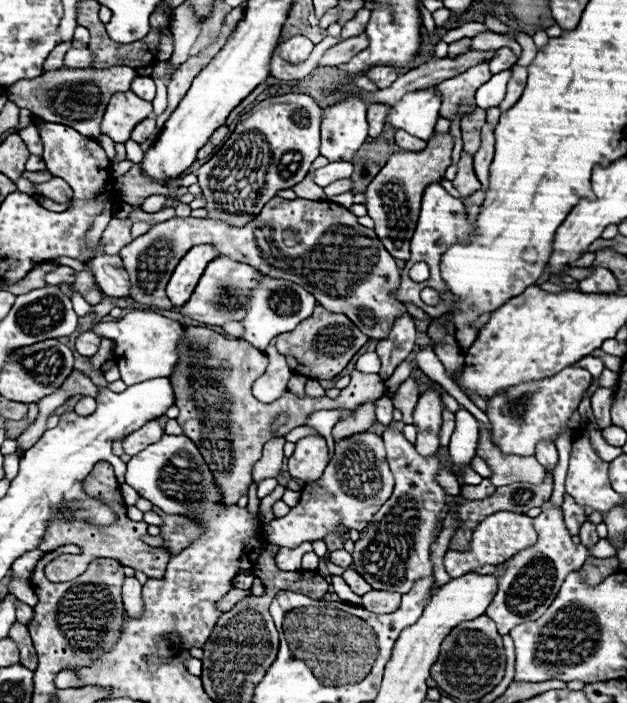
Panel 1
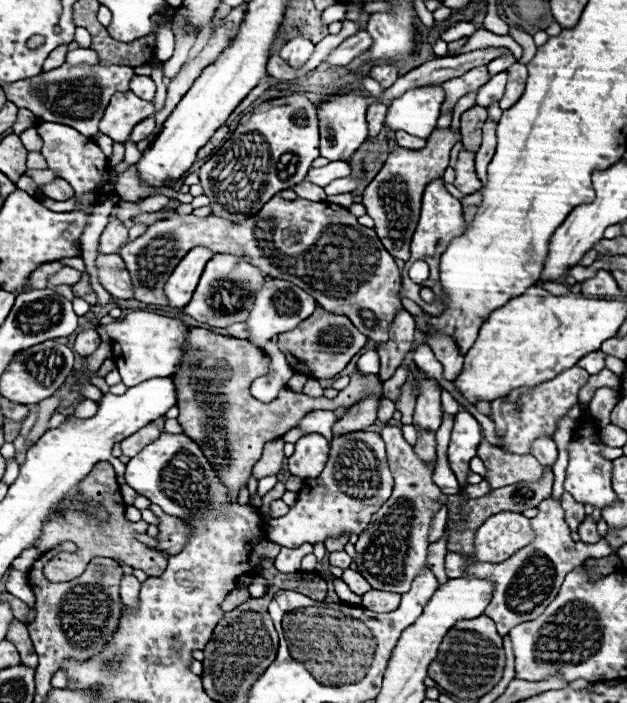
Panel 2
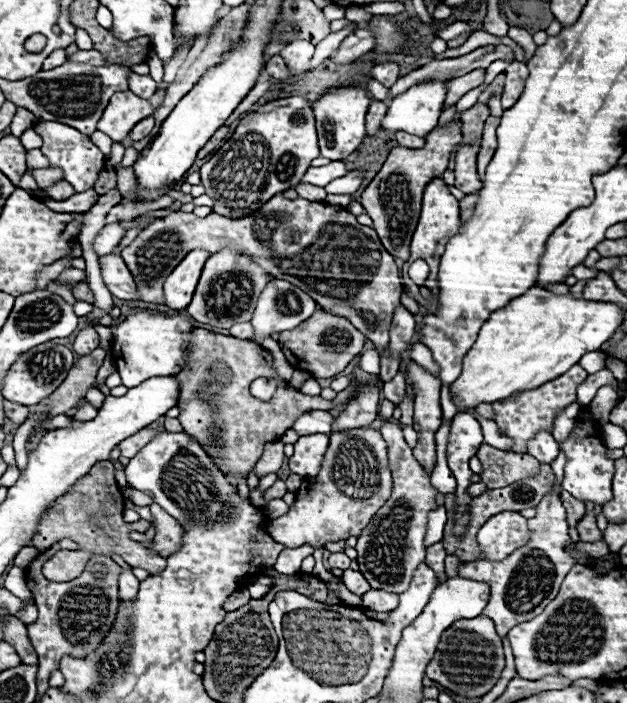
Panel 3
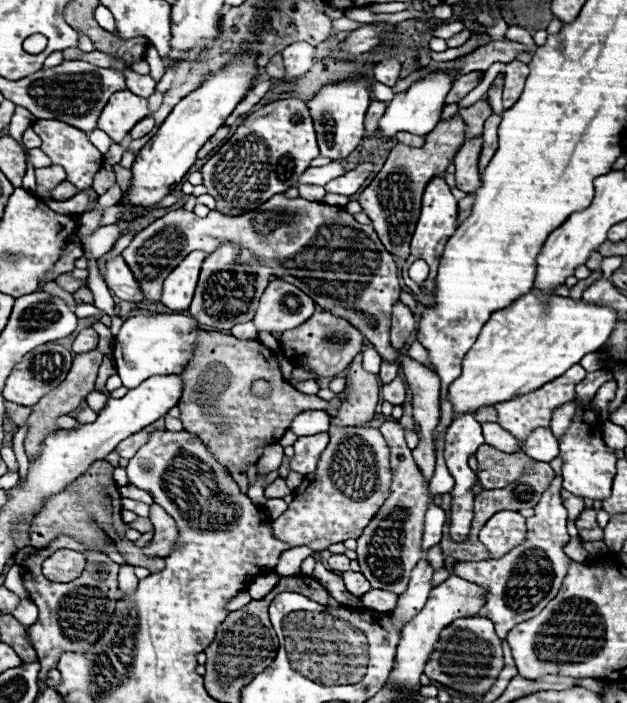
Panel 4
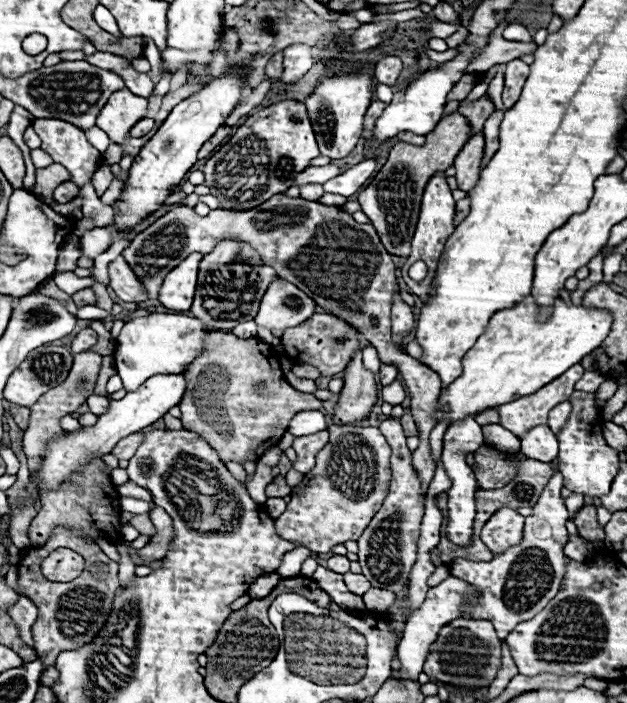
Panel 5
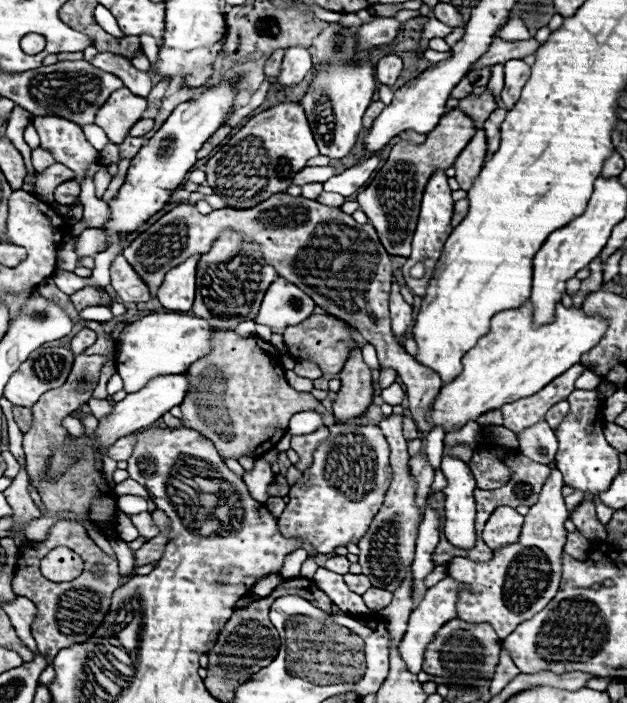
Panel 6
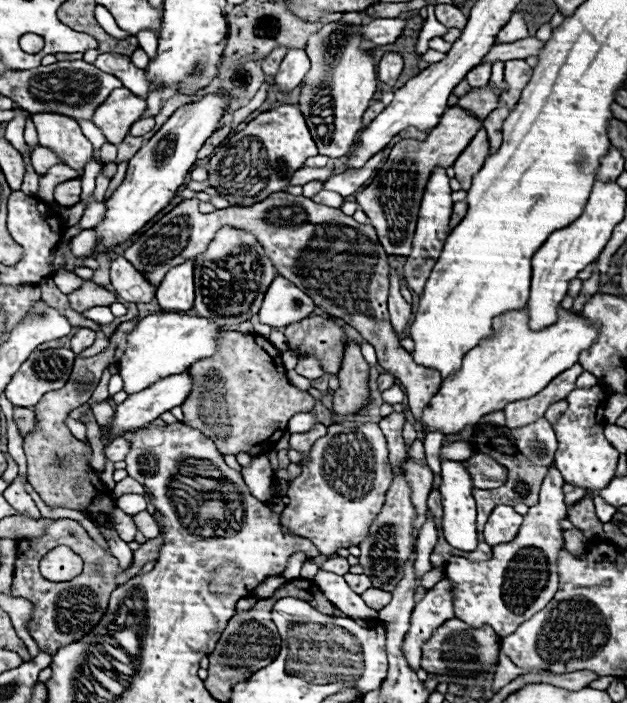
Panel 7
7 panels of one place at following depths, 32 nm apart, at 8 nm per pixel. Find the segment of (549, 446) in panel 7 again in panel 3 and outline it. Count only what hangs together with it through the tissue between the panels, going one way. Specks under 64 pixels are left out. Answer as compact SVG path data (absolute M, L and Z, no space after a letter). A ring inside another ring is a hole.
M540 432L540 436L534 436L528 442L528 454L534 456L540 464L552 464L560 452L558 448L560 446L556 444L552 434L548 434L548 432Z

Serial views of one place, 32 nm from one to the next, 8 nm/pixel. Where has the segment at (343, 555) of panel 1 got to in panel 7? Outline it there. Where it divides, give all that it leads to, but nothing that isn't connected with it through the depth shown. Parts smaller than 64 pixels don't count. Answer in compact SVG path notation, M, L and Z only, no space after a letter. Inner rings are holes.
M342 556L328 558L328 560L322 564L322 570L326 570L326 572L334 572L334 574L340 574L340 576L344 576L344 574L348 572L348 568L350 568L350 564L348 564L348 560L342 558Z

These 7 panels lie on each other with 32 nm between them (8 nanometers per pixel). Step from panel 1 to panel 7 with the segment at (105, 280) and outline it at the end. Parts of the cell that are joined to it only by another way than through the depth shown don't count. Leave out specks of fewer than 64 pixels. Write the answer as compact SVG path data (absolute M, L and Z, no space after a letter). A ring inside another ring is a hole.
M118 256L112 262L112 286L116 294L126 302L150 302L154 298L154 288L136 272L136 268L124 260L124 256Z

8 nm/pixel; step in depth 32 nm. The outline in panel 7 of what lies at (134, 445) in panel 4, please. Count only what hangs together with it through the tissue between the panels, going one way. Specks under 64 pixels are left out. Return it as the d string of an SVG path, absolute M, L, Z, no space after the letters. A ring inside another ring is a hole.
M116 438L110 444L106 444L106 448L104 448L104 456L112 462L124 460L128 452L130 452L130 442L126 438Z

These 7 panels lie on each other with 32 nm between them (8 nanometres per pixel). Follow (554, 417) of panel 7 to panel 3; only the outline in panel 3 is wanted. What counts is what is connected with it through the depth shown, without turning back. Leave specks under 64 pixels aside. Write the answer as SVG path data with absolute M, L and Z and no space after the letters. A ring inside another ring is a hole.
M570 404L564 412L560 412L560 414L556 416L552 436L554 436L554 440L556 440L558 444L564 444L566 438L570 436L572 428L574 428L574 420L576 420L576 416L578 416L578 410L580 410L578 404Z

